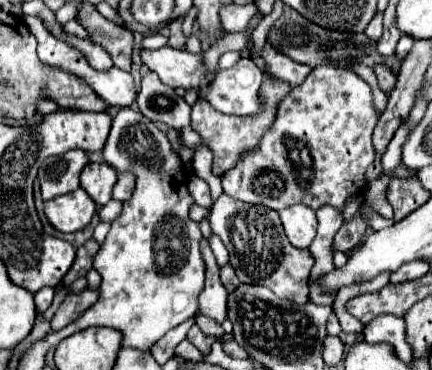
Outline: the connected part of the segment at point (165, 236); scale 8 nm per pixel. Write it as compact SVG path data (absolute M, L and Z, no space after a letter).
M122 108L112 120L112 130L102 148L102 158L118 172L134 172L136 188L132 198L124 204L122 214L112 222L106 242L100 246L94 258L94 269L102 279L98 302L88 312L84 312L78 320L62 328L60 332L50 332L46 336L46 344L52 348L60 344L60 340L84 328L108 326L124 334L124 340L122 340L124 348L150 350L150 346L156 344L168 330L176 328L178 324L182 324L184 320L192 318L198 312L198 296L202 292L204 268L206 268L200 254L202 232L198 222L190 220L188 216L188 210L194 204L194 200L186 186L188 176L182 166L182 160L174 152L166 134L160 132L152 120L148 120L146 116L142 116L132 108Z

